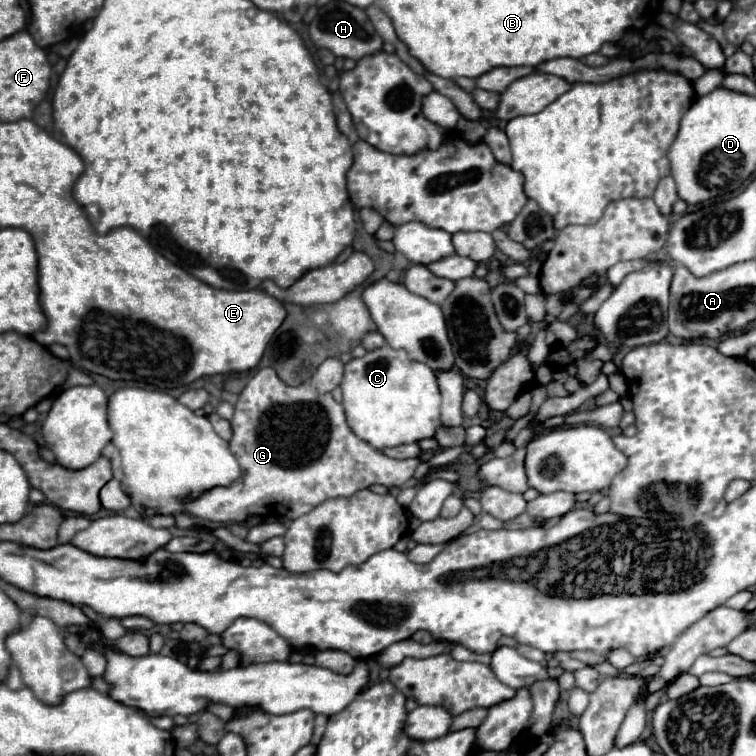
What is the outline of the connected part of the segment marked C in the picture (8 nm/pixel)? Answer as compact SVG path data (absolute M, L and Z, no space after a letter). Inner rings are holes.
M382 346L366 352L362 358L352 358L344 366L340 388L348 426L376 450L432 438L440 428L440 390L436 374L426 364L410 360L404 350Z

